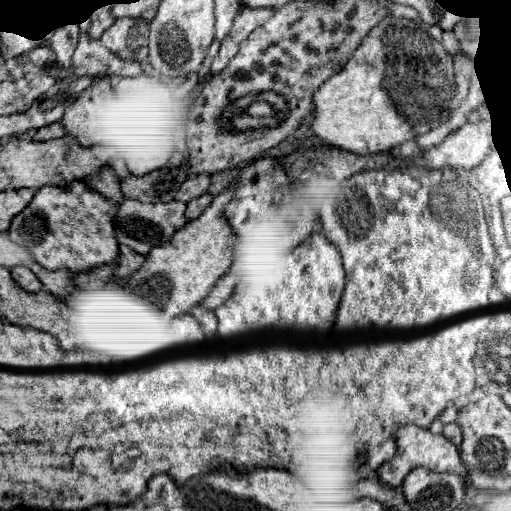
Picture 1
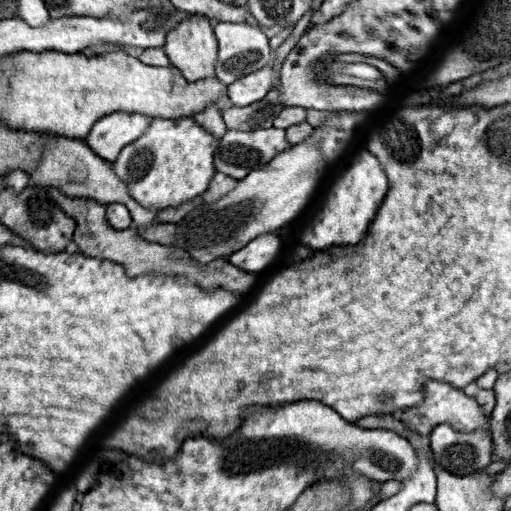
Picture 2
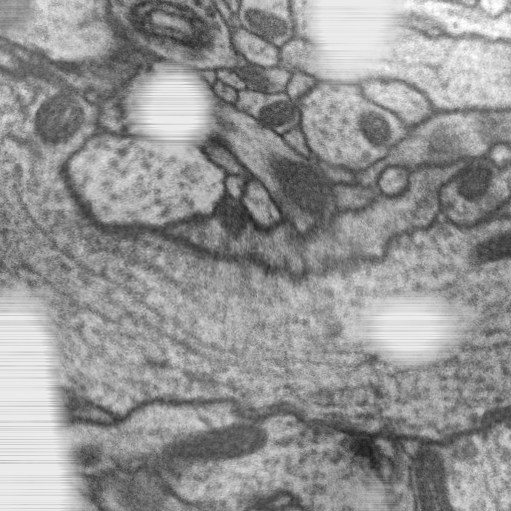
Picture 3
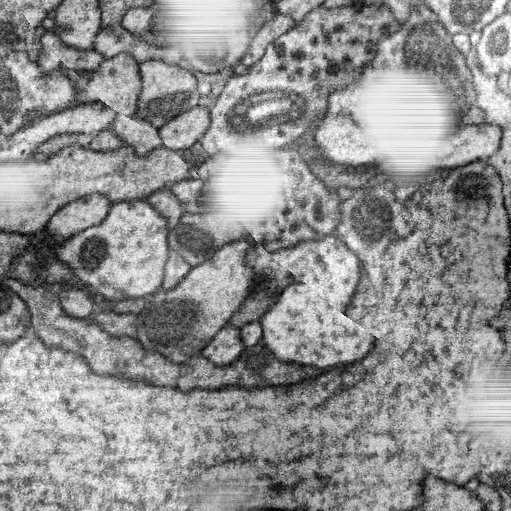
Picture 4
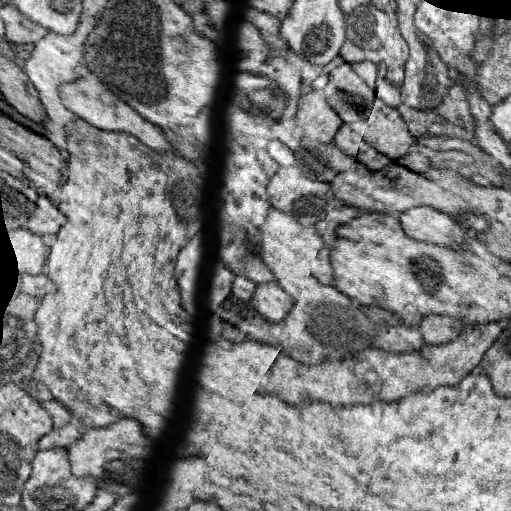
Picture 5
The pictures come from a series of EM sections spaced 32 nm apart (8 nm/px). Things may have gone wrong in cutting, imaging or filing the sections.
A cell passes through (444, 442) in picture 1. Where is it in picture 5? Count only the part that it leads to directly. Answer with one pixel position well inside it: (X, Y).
(113, 454)

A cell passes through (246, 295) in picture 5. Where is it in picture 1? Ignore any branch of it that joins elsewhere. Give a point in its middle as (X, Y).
(209, 320)

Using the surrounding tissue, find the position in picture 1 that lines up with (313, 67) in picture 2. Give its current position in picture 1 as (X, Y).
(216, 120)

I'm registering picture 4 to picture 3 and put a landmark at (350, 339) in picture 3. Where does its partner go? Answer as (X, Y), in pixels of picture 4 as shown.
(134, 443)

